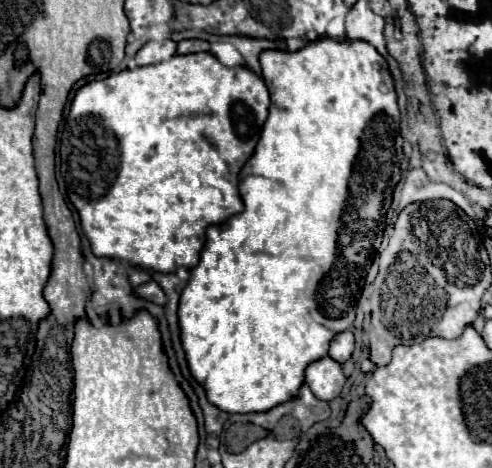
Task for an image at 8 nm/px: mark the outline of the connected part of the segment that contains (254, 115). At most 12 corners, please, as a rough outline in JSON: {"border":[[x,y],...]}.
{"border":[[263,78],[93,80],[59,170],[93,254],[193,268],[243,210]]}

